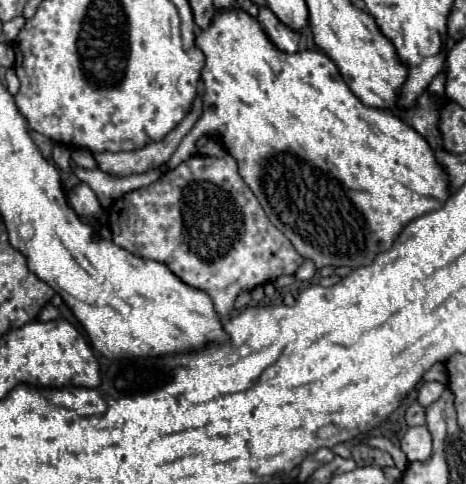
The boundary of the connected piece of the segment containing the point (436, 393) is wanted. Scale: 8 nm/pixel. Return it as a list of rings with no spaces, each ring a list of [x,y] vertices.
[[[422,383],[420,391],[418,391],[418,403],[422,407],[428,407],[442,395],[442,391],[444,391],[442,383]]]

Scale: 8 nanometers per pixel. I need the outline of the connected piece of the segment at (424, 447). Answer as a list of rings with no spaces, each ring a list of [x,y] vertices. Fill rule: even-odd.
[[[410,427],[400,441],[400,449],[408,461],[426,461],[432,453],[432,437],[426,427]]]

